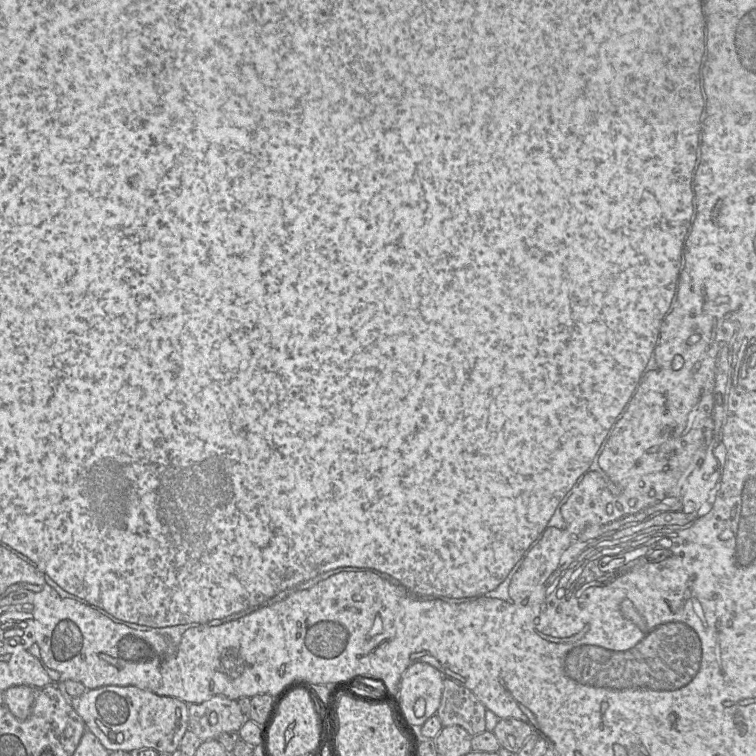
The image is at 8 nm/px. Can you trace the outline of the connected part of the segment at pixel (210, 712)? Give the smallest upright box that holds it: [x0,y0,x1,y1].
[188,696,247,742]

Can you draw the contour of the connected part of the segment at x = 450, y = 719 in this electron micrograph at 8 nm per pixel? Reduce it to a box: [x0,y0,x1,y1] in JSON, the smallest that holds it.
[436,677,486,736]

